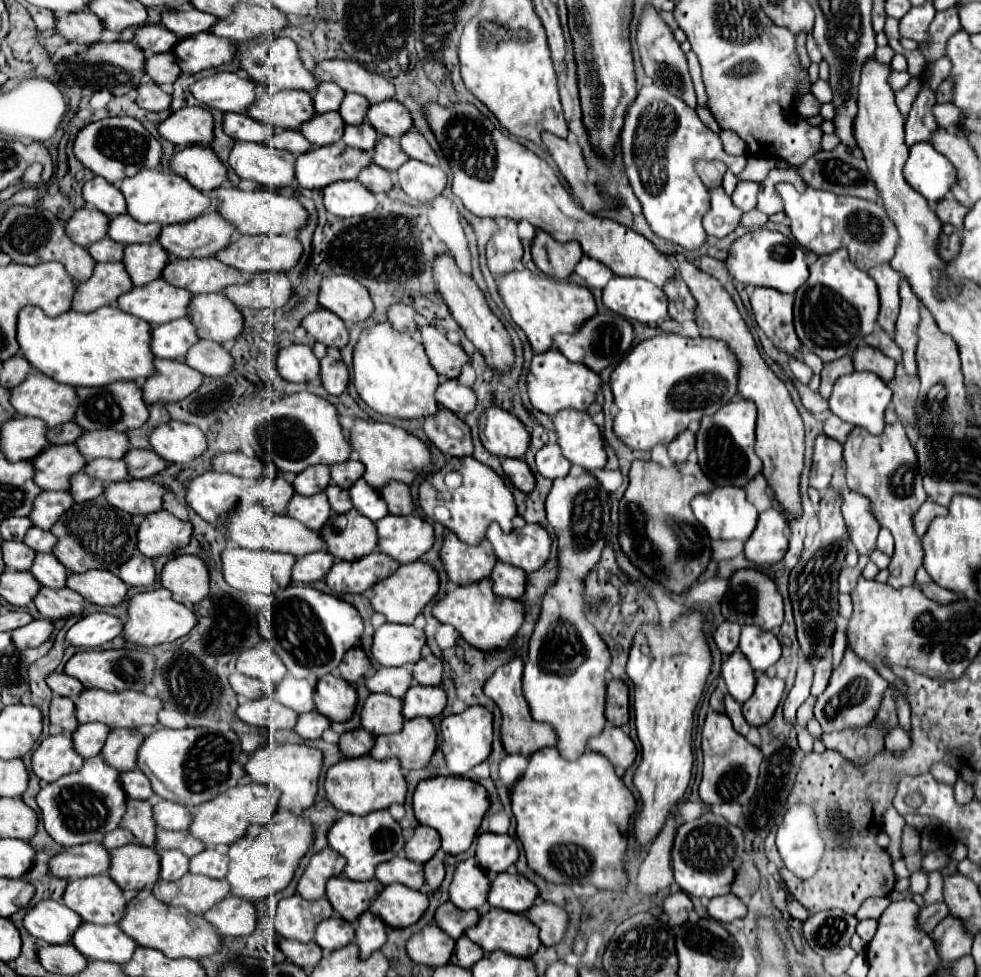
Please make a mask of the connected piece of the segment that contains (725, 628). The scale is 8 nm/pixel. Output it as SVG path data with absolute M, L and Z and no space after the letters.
M723 622L717 626L713 640L723 654L731 654L739 646L739 630L741 626L735 622Z

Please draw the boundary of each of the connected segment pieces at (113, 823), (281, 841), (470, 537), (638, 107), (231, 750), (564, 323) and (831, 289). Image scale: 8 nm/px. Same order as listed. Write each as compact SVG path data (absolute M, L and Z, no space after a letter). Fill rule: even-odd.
M101 756L87 758L79 772L45 784L37 794L47 834L65 848L85 842L101 842L107 832L119 828L119 820L125 814L125 800L127 796L121 788L119 772L105 764Z
M277 812L267 826L249 828L247 836L237 840L237 844L209 846L209 848L227 856L227 877L213 878L213 880L227 880L231 884L231 893L229 886L229 894L227 895L235 894L235 896L245 898L249 902L257 902L261 898L267 898L267 896L287 888L287 884L293 878L295 866L299 864L303 854L311 848L313 838L315 838L313 828L307 818L295 816L291 812Z
M471 456L451 458L439 472L427 474L419 486L419 506L429 520L449 528L465 544L479 544L485 538L485 530L491 522L497 522L503 528L503 532L511 532L511 522L517 514L513 494L505 486L503 478ZM449 472L459 472L463 476L463 482L457 488L449 488L445 484L445 476Z
M653 84L643 86L639 90L639 96L635 104L629 108L629 114L625 118L625 126L621 132L621 148L623 148L623 164L629 178L629 184L639 198L643 206L643 214L651 226L651 230L663 238L669 240L685 250L697 252L707 244L707 232L703 230L703 216L709 212L709 190L701 182L701 178L695 172L695 162L699 160L721 160L727 164L727 168L733 174L739 174L745 168L747 158L745 156L727 156L721 140L717 134L713 134L697 116L695 110L691 110L683 100L675 98L665 88L657 88Z
M159 728L145 736L137 754L137 768L149 778L155 794L193 808L223 794L227 788L237 786L237 780L243 776L239 754L241 742L233 730L217 730L215 736L215 730L211 728Z
M527 268L499 276L497 292L503 304L507 306L507 310L511 312L511 320L527 334L527 340L535 354L549 350L553 346L555 334L577 332L581 322L585 322L585 318L591 318L597 312L595 300L589 288L579 286L575 282L567 282L567 280L555 280L545 274L531 272Z
M845 248L819 256L809 266L805 286L795 292L795 332L801 344L815 352L823 362L833 362L845 354L851 354L863 338L873 332L877 314L877 284L867 272L853 266Z

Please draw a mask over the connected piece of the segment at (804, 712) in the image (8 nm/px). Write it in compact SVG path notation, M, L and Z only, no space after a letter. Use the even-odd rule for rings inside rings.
M845 650L845 658L839 664L839 668L833 672L831 682L827 686L827 690L817 698L809 696L803 706L797 710L797 724L801 728L807 728L807 722L814 716L813 710L815 706L815 718L819 720L823 732L839 732L839 730L847 730L847 728L861 728L863 724L869 724L873 720L873 716L877 714L881 696L885 692L889 684L885 682L885 678L879 676L875 678L875 670L861 660L855 652Z

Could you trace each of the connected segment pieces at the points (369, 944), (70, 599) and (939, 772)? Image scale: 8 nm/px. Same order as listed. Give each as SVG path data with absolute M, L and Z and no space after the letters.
M363 912L355 922L355 944L359 946L359 956L365 960L371 952L379 950L387 940L387 926L373 912Z
M43 586L33 602L35 602L39 614L49 620L79 616L83 612L83 598L69 588L53 590L53 588Z
M933 764L931 770L929 770L937 782L947 782L947 784L955 784L955 770L949 766L949 764Z

